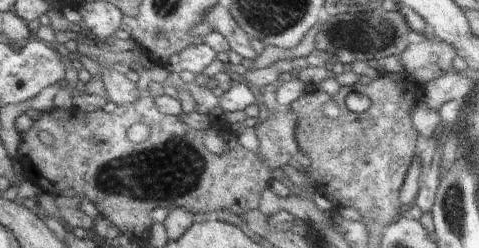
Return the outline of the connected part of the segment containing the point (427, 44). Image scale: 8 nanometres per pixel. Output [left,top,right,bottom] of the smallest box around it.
[398,34,457,84]

